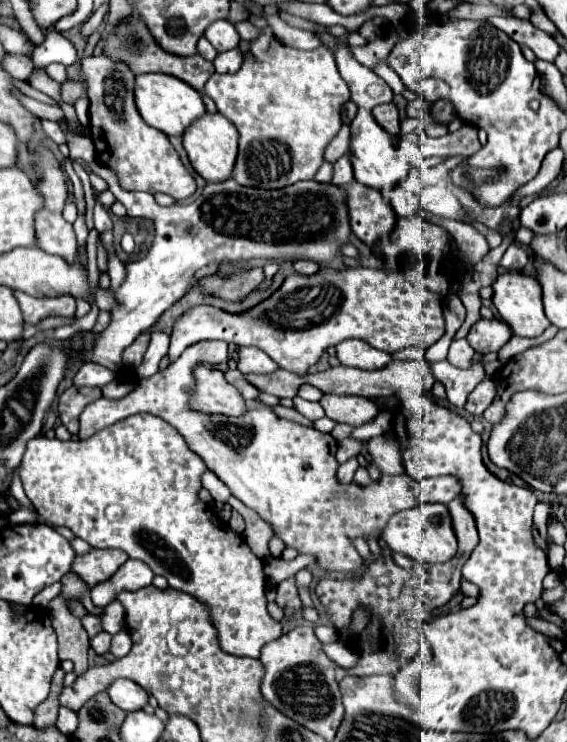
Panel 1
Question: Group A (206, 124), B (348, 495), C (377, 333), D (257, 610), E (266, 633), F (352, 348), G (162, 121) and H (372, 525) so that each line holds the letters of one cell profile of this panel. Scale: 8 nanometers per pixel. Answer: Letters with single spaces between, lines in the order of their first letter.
A
B H
C
D E
F
G

